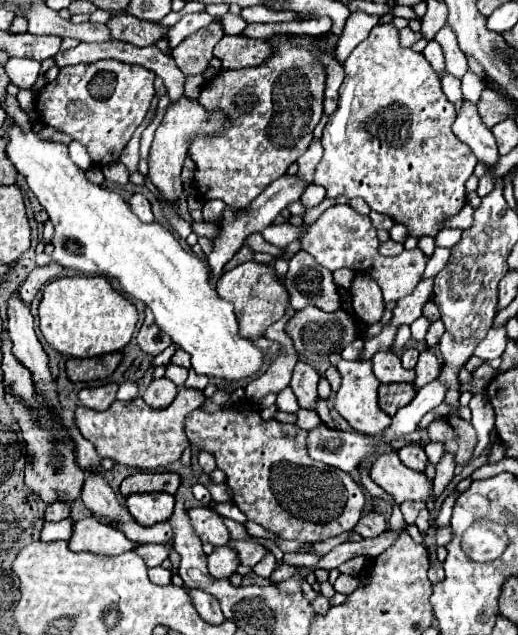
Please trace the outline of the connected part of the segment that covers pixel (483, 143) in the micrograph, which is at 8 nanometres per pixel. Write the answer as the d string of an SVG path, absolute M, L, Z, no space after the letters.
M462 99L462 107L456 113L452 131L460 141L464 141L472 149L476 159L480 163L484 163L488 171L494 171L494 167L500 159L498 145L496 145L496 139L490 133L490 129L482 123L476 103Z

